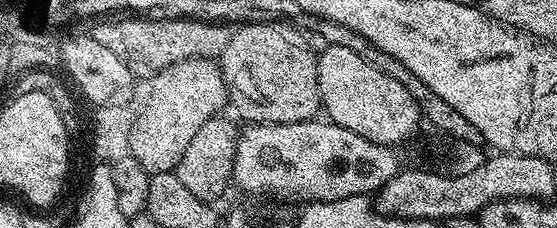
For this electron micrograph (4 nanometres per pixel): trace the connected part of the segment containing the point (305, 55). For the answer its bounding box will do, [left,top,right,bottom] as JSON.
[220,22,322,124]

